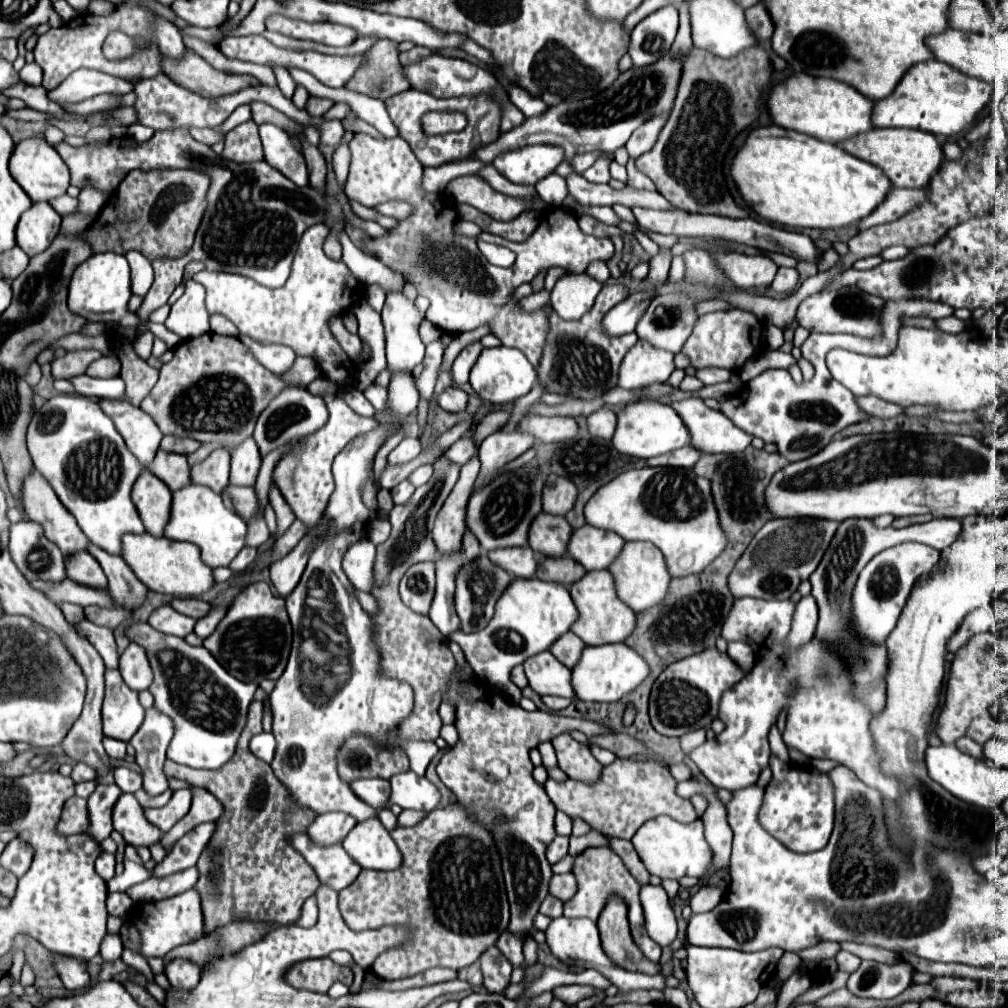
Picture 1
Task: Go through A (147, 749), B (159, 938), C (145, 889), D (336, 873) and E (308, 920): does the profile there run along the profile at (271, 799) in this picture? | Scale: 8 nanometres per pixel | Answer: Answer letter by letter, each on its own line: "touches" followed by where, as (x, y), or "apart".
A: touches (162, 769)
B: touches (201, 908)
C: touches (198, 875)
D: touches (303, 856)
E: touches (301, 908)

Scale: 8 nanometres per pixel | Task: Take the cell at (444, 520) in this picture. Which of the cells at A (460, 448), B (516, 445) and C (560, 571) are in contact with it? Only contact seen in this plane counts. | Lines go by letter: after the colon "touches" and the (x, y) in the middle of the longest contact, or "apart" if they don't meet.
A: touches (468, 460)
B: touches (478, 472)
C: apart

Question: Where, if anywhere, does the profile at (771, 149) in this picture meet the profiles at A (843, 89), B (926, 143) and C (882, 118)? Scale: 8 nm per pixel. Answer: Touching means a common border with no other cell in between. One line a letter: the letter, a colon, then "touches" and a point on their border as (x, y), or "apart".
A: touches (805, 133)
B: touches (868, 163)
C: apart

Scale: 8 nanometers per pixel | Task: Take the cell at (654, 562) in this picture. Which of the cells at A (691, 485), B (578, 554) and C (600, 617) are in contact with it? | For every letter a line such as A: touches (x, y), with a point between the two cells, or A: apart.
A: touches (658, 549)
B: touches (618, 555)
C: touches (618, 594)

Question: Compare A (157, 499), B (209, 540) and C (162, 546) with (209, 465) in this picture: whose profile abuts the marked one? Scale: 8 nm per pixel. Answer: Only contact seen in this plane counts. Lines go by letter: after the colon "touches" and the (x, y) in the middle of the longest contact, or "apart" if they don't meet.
A: apart
B: touches (207, 486)
C: apart

